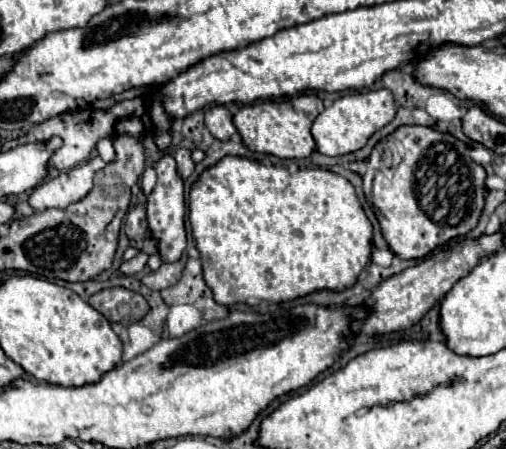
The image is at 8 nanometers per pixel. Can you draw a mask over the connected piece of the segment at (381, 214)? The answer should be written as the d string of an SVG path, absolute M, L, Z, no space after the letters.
M405 125L373 147L367 159L367 173L363 175L363 193L373 205L373 213L389 249L401 259L423 259L437 247L475 229L485 207L485 179L485 169L471 159L469 147L463 141L431 127Z

